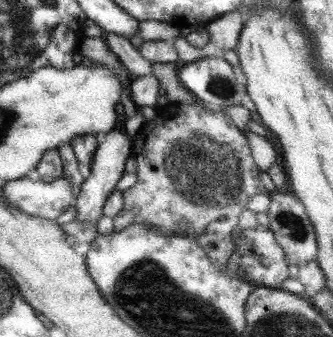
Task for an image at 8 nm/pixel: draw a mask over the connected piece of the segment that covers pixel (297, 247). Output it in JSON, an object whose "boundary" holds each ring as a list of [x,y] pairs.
{"boundary":[[[276,190],[269,194],[269,206],[265,211],[268,229],[273,233],[274,239],[284,252],[287,263],[291,268],[301,263],[315,260],[317,243],[314,227],[306,215],[302,202],[289,195],[284,190]]]}

